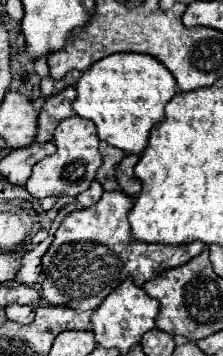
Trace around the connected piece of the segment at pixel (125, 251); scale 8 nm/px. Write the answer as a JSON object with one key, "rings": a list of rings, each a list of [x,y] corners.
{"rings":[[[111,191],[103,193],[97,205],[73,211],[63,219],[55,241],[43,257],[45,281],[41,283],[41,291],[49,305],[67,305],[77,311],[97,309],[99,303],[125,279],[137,277],[137,285],[141,287],[145,281],[157,277],[157,273],[179,267],[205,249],[205,243],[201,241],[171,247],[133,239],[127,221],[129,209],[133,209],[133,199],[123,191]]]}

